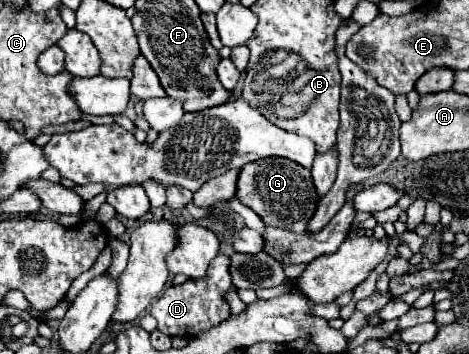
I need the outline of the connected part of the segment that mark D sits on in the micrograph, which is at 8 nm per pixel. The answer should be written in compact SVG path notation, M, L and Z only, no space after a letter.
M220 253L208 269L208 275L204 279L190 279L184 285L172 285L168 287L150 307L150 313L156 317L158 321L158 331L162 331L164 335L180 335L180 333L188 333L188 335L196 335L202 331L208 331L216 325L220 325L222 321L226 321L230 317L230 305L224 299L226 293L230 291L238 291L234 289L234 283L230 281L230 255Z

